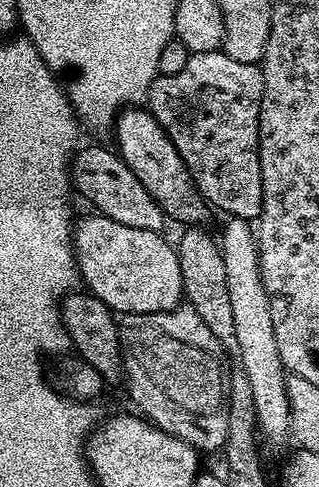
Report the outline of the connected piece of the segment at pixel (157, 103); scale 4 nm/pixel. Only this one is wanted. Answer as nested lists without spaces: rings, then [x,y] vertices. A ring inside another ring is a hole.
[[[222,50],[191,54],[181,73],[158,74],[147,90],[146,106],[161,129],[165,129],[169,141],[173,141],[177,153],[181,153],[181,161],[185,161],[196,189],[212,208],[220,207],[227,217],[255,221],[261,213],[263,190],[259,160],[259,110],[262,96],[262,66],[233,61],[233,57],[223,54]]]

